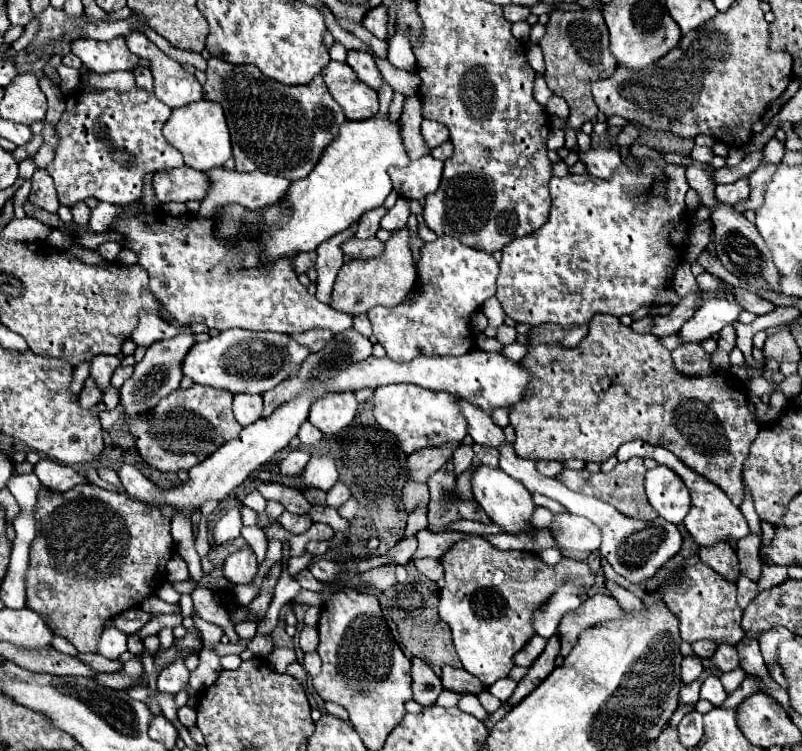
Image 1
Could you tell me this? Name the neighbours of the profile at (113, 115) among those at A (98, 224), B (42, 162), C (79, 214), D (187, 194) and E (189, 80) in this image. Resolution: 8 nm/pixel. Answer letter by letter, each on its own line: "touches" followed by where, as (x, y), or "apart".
A: touches (108, 202)
B: touches (52, 160)
C: touches (77, 202)
D: touches (168, 169)
E: touches (162, 100)

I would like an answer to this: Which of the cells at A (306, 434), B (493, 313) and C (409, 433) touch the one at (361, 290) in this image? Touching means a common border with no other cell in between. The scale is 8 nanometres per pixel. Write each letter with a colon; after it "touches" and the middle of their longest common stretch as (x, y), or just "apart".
A: apart
B: apart
C: apart

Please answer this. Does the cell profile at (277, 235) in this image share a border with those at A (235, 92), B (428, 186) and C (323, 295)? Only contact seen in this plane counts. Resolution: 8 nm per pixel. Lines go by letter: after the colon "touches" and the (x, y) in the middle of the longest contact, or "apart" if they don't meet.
A: touches (321, 154)
B: touches (395, 167)
C: touches (334, 236)

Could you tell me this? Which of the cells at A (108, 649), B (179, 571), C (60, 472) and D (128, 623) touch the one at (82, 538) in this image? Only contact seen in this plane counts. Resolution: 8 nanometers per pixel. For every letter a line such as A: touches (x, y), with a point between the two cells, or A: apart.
A: touches (96, 639)
B: touches (165, 566)
C: touches (63, 491)
D: touches (121, 612)

